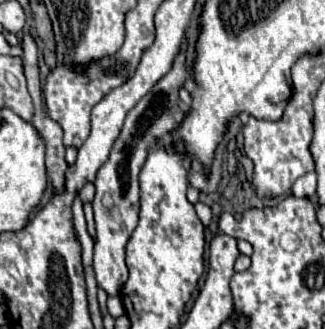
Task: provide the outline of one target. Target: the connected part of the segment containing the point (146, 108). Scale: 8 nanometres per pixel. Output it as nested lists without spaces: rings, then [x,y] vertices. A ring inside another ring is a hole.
[[[183,50],[173,62],[173,68],[167,76],[163,76],[139,102],[137,106],[127,114],[123,130],[111,150],[109,160],[99,168],[95,178],[95,200],[93,200],[93,212],[95,212],[95,224],[97,224],[97,242],[95,242],[95,260],[93,270],[99,288],[103,288],[109,296],[119,296],[121,286],[129,278],[129,270],[125,266],[125,244],[131,238],[135,226],[137,226],[137,214],[139,214],[139,184],[137,174],[147,158],[147,154],[153,148],[159,148],[163,138],[169,134],[169,130],[175,126],[175,114],[179,110],[179,96],[177,90],[187,80],[185,70],[185,54]]]

